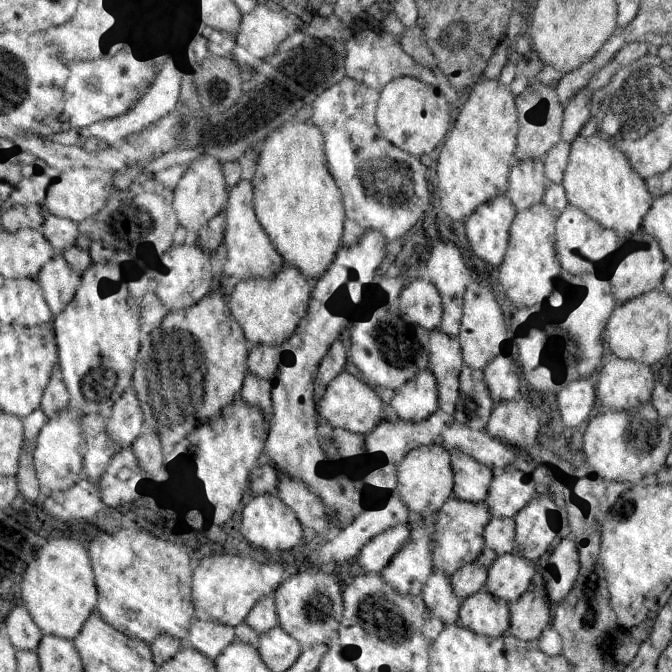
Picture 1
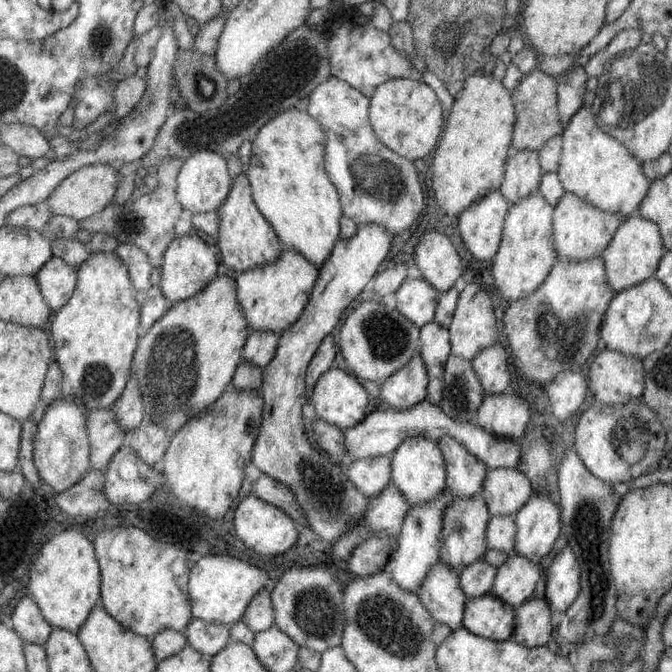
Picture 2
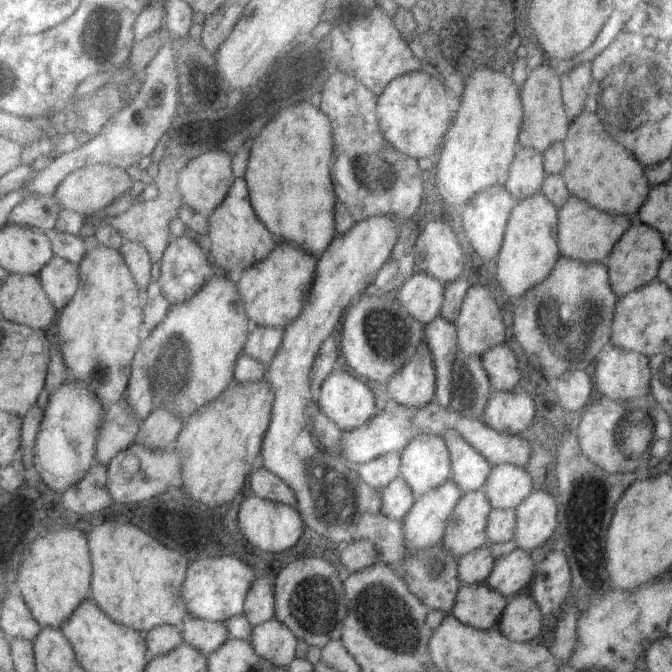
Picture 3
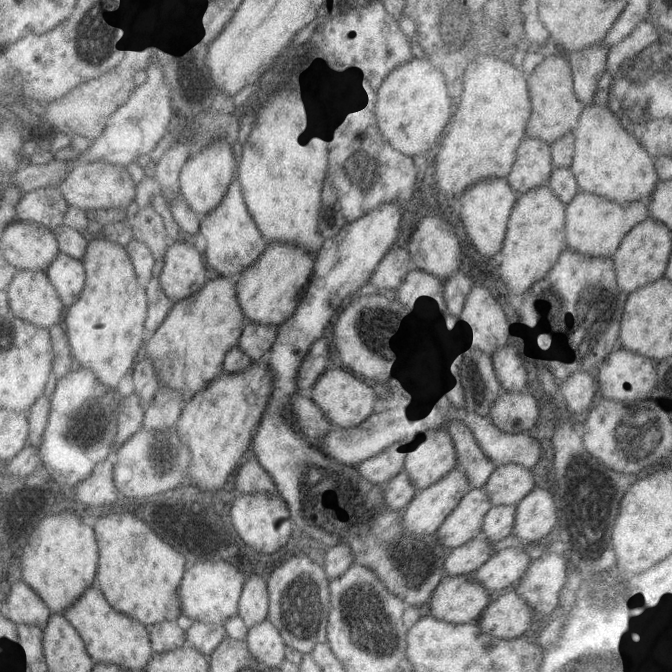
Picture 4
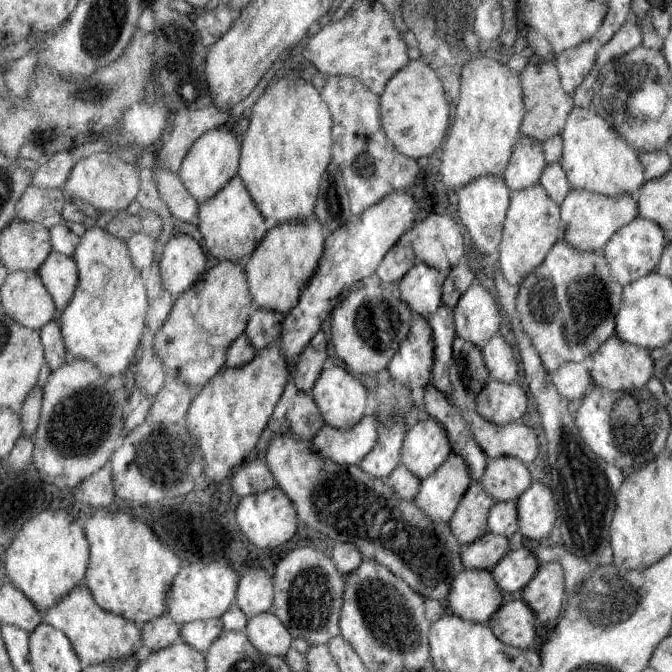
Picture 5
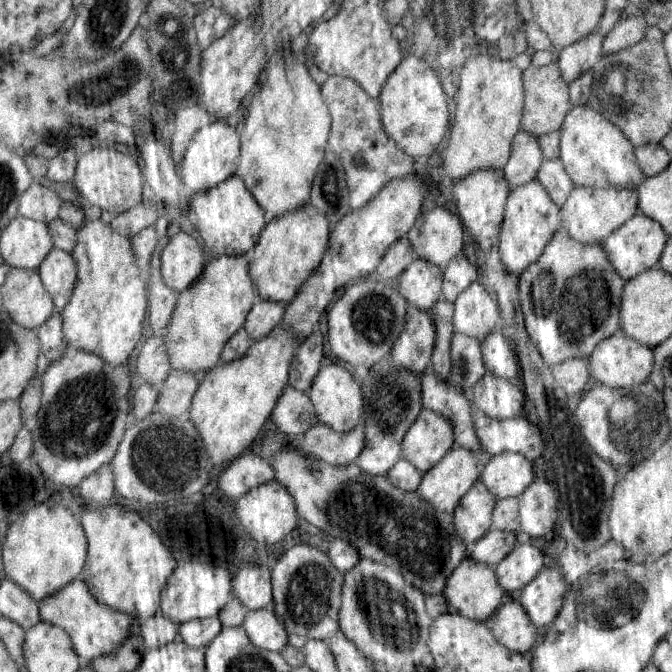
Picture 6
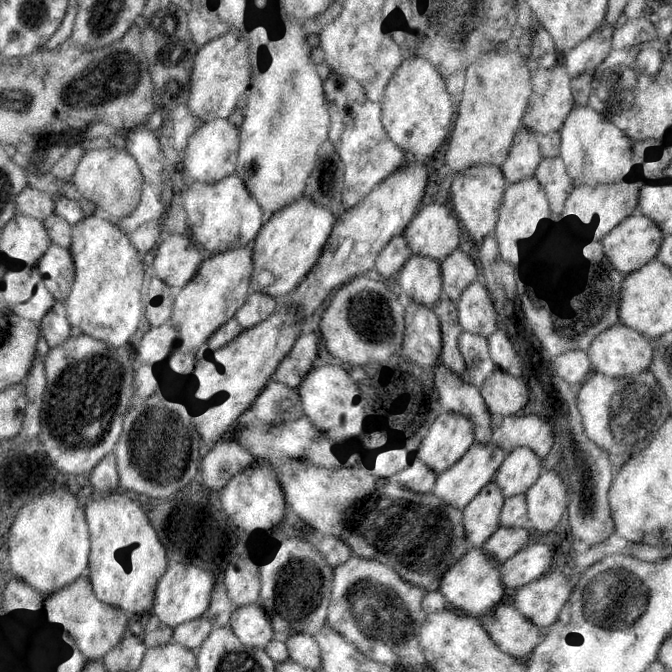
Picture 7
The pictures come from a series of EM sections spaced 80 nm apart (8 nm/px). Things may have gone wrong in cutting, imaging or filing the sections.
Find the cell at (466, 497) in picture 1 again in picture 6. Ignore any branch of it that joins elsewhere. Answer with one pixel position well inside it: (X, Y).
(438, 396)

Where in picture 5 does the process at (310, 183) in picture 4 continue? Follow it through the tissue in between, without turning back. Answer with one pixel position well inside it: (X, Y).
(284, 153)

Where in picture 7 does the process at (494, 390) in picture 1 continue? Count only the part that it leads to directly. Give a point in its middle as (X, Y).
(504, 356)

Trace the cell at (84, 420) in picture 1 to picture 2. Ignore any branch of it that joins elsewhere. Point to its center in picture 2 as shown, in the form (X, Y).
(106, 435)

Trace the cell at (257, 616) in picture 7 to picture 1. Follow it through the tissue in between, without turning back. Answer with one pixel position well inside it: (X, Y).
(278, 650)

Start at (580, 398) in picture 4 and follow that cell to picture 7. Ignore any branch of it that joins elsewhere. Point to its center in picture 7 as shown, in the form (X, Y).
(572, 366)

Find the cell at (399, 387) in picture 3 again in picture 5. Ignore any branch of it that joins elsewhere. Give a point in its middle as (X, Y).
(412, 365)

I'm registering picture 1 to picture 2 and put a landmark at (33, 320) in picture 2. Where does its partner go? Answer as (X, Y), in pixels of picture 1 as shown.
(36, 320)

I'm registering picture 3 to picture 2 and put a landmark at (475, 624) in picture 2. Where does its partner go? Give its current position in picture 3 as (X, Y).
(468, 616)

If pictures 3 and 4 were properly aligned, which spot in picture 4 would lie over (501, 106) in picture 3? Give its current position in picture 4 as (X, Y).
(507, 101)

